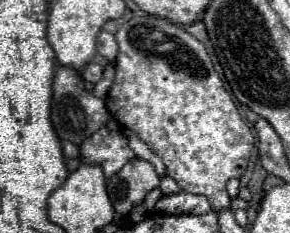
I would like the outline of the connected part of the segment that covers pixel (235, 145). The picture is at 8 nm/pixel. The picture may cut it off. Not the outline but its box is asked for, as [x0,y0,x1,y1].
[105,16,255,212]

